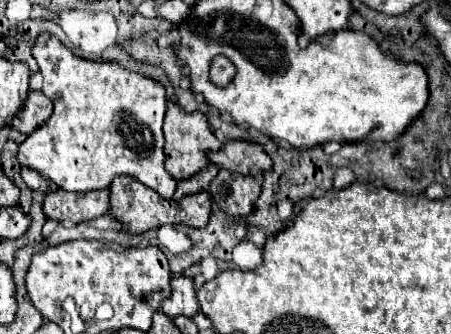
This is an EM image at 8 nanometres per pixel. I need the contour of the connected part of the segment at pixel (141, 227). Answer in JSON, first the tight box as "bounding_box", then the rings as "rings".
{"bounding_box":[109,176,211,234],"rings":[[[115,176],[111,182],[111,196],[109,196],[109,214],[123,226],[127,234],[145,234],[153,228],[161,228],[165,224],[185,224],[203,228],[209,222],[211,214],[211,198],[207,192],[199,192],[193,196],[185,196],[179,202],[161,198],[155,190],[143,186],[133,176]]]}

